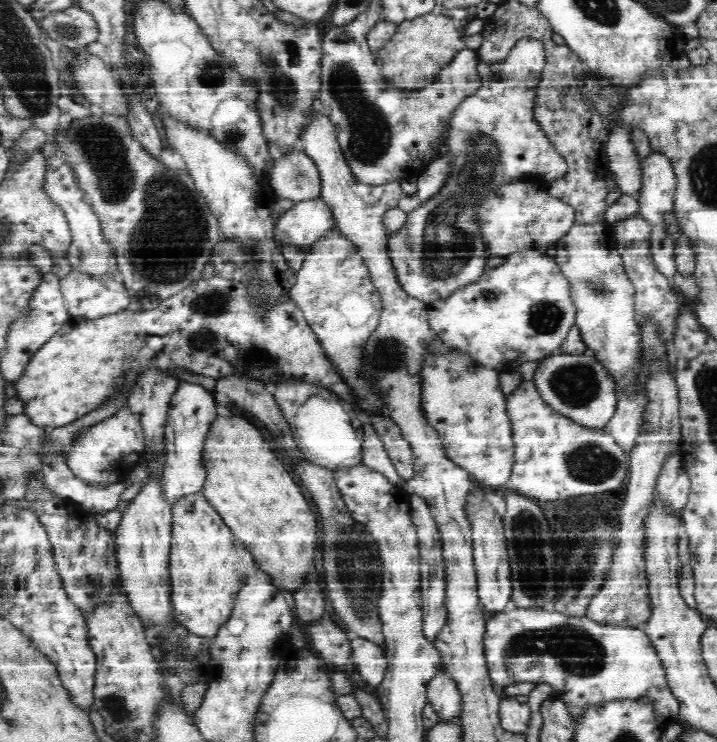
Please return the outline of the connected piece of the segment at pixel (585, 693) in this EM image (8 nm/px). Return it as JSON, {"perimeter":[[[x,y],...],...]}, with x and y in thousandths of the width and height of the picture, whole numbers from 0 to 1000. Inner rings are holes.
{"perimeter":[[[713,815],[706,822],[688,826],[679,838],[674,863],[678,891],[690,922],[709,925],[717,919],[760,922],[768,927],[768,941],[787,947],[795,969],[805,977],[817,961],[852,947],[854,945],[881,945],[893,938],[912,943],[911,956],[923,978],[948,973],[948,945],[937,935],[929,903],[918,883],[909,861],[901,854],[898,844],[865,844],[842,841],[826,836],[819,827],[798,830],[784,827],[774,818]]]}

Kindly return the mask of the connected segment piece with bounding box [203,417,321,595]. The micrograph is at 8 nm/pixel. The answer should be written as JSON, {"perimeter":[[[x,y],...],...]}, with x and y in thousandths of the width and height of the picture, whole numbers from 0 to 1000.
{"perimeter":[[[305,562],[294,574],[286,606],[290,639],[283,664],[329,725],[351,736],[358,765],[378,774],[392,795],[411,802],[441,760],[445,695],[410,650],[399,627],[382,617],[365,582],[338,562]]]}

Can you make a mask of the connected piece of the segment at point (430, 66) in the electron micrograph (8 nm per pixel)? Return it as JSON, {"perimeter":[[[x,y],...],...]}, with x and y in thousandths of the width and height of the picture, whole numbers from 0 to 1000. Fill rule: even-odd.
{"perimeter":[[[603,13],[554,34],[544,62],[538,62],[536,70],[524,77],[544,117],[590,120],[604,113],[609,101],[629,86],[636,73],[651,65],[651,49],[647,46],[650,32],[651,28],[639,27],[626,18]]]}

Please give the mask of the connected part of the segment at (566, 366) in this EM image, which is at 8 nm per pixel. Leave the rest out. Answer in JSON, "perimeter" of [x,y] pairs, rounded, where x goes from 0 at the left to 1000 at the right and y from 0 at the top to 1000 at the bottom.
{"perimeter":[[[771,474],[767,480],[753,485],[753,493],[746,504],[749,524],[753,527],[756,536],[775,555],[808,569],[812,574],[820,577],[844,577],[845,569],[854,563],[859,553],[861,520],[862,515],[855,505],[851,505],[842,489],[824,474],[789,477]]]}

